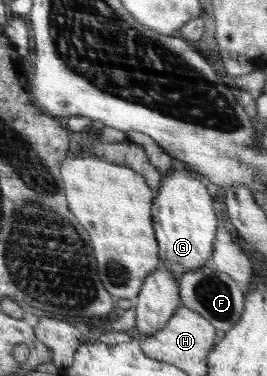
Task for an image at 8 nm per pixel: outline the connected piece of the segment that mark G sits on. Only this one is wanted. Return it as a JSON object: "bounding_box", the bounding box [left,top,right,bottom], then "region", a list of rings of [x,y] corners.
{"bounding_box":[151,168,216,279],"region":[[[173,168],[165,175],[151,207],[152,223],[158,244],[161,267],[179,279],[191,269],[198,269],[212,255],[216,235],[216,214],[206,185],[194,171]]]}

